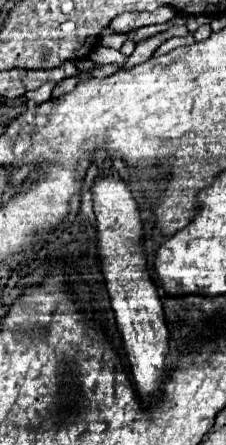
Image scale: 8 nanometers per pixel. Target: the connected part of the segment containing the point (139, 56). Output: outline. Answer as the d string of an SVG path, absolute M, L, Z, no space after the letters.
M172 26L172 28L168 28L165 32L144 40L144 42L138 42L134 54L128 58L128 62L126 62L124 68L132 68L132 66L136 66L136 64L150 59L155 50L163 42L172 38L172 36L186 36L186 34L188 34L188 28L186 26Z

